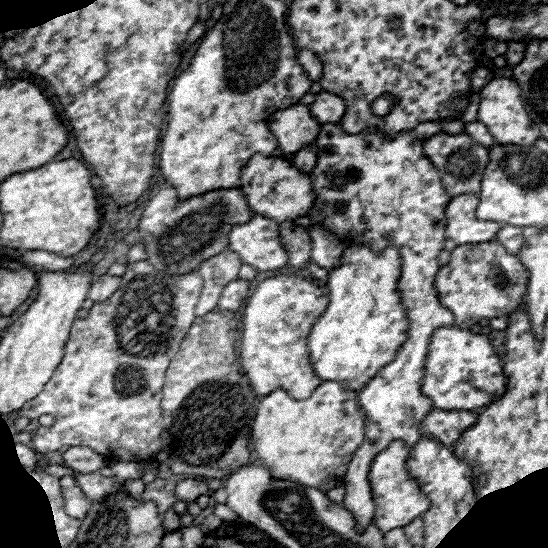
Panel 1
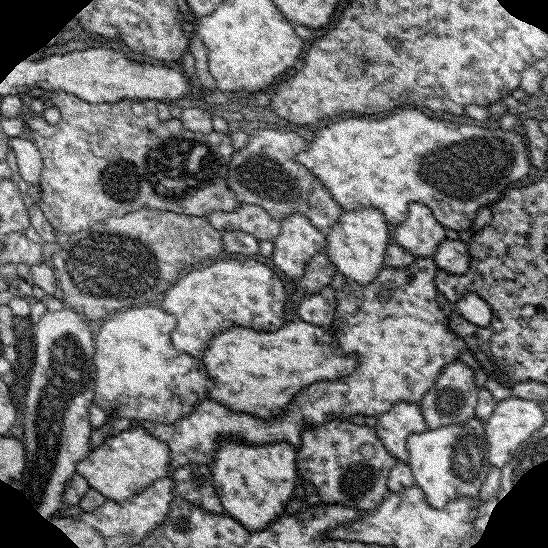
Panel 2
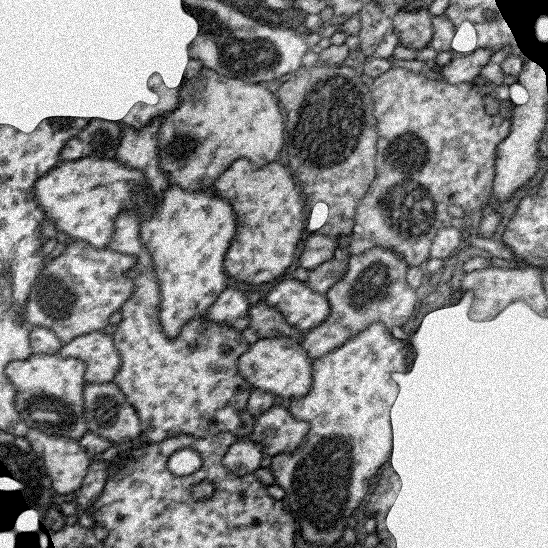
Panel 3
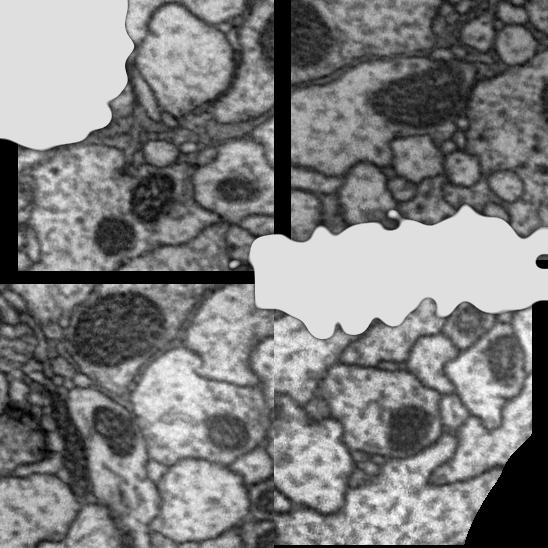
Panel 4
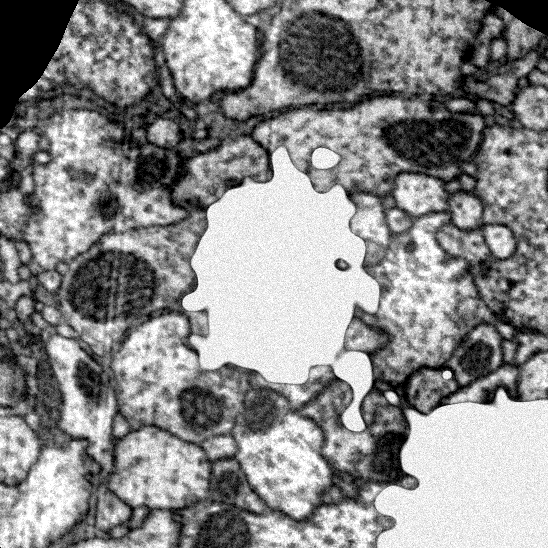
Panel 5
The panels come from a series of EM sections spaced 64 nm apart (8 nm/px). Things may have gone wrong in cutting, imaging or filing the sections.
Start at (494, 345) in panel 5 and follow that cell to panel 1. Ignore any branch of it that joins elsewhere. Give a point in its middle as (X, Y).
(460, 163)

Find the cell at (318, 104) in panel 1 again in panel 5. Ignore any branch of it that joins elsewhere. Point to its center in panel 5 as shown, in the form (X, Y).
(467, 208)

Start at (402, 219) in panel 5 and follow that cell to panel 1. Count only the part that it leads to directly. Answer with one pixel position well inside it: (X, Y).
(304, 158)

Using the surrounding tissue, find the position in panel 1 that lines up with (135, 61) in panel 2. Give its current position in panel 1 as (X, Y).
(24, 322)

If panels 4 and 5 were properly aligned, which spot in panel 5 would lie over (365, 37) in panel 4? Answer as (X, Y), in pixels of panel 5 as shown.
(390, 71)

